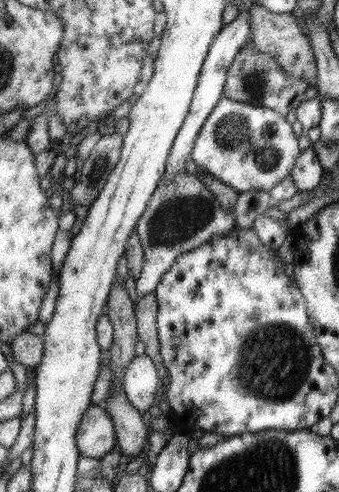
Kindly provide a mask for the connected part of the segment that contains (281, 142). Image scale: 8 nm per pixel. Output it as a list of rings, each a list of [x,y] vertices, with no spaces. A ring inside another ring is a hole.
[[[222,98],[212,110],[207,121],[202,125],[194,141],[190,158],[203,170],[207,170],[216,180],[231,186],[239,193],[247,190],[272,190],[283,178],[291,174],[300,157],[298,136],[292,132],[292,124],[284,120],[282,114],[268,107],[252,106],[252,103],[236,102],[235,99]]]

